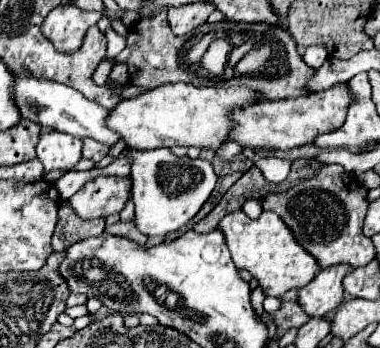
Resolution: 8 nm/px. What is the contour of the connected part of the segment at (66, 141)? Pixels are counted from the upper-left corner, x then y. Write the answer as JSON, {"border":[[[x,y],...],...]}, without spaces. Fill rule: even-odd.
{"border":[[[42,132],[36,146],[38,160],[44,164],[44,170],[72,170],[82,160],[82,142],[70,134]]]}

